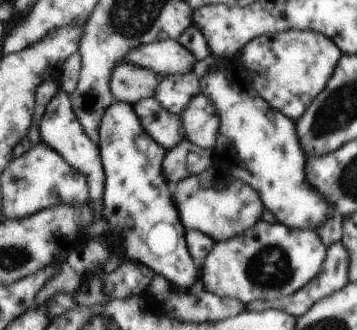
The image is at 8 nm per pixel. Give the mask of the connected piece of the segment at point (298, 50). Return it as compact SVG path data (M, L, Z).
M292 30L249 40L235 56L234 62L252 72L256 78L252 81L252 88L270 108L295 121L324 90L341 55L340 49L329 37L312 31Z

